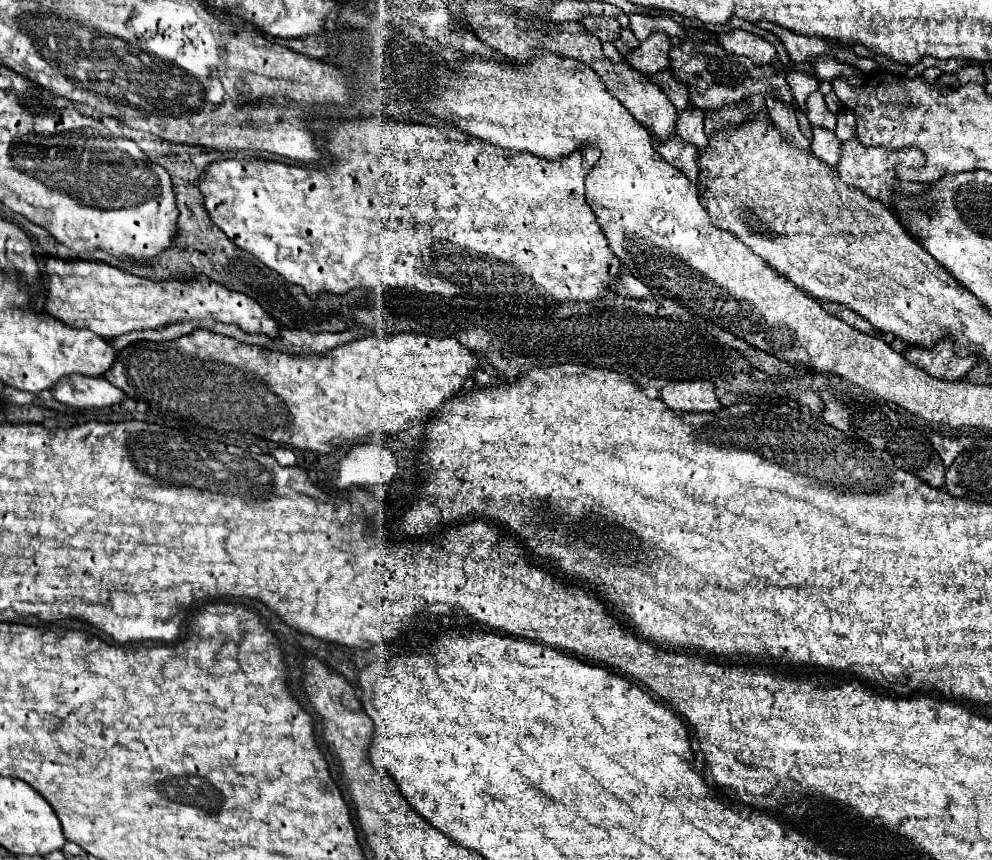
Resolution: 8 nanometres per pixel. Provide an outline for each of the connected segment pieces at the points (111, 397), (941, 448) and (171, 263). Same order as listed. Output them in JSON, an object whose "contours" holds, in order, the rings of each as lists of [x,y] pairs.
{"contours":[[[[66,376],[66,380],[62,380],[62,384],[58,384],[52,394],[58,402],[84,410],[110,408],[128,398],[120,388],[114,388],[108,380],[94,380],[86,376]]],[[[934,432],[934,434],[930,436],[930,442],[934,444],[936,452],[940,454],[944,466],[950,466],[950,464],[956,460],[956,456],[958,456],[964,448],[968,448],[972,444],[972,438],[968,436],[948,438],[948,436],[940,434],[940,432]]],[[[162,140],[162,150],[154,156],[158,164],[166,168],[172,178],[172,188],[176,194],[178,206],[178,234],[170,248],[166,248],[150,266],[140,264],[138,260],[118,258],[126,272],[134,272],[140,276],[148,276],[152,280],[162,280],[168,276],[192,276],[192,274],[206,274],[210,280],[224,284],[230,290],[248,294],[250,298],[258,300],[272,316],[280,322],[286,322],[288,328],[302,328],[302,330],[316,330],[316,332],[342,332],[352,328],[370,328],[372,334],[386,334],[386,288],[356,288],[344,296],[320,296],[310,298],[304,288],[290,284],[284,276],[264,266],[258,258],[250,252],[238,248],[228,236],[210,220],[204,196],[198,190],[198,182],[212,160],[206,160],[206,148],[192,146],[192,144],[174,144]]]]}

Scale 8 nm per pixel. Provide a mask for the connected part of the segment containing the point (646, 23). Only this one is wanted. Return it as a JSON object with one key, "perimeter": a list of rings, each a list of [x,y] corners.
{"perimeter":[[[632,14],[630,16],[630,30],[636,34],[638,40],[646,40],[652,32],[666,32],[670,38],[680,38],[682,42],[692,40],[688,30],[670,20],[670,18],[656,18],[656,16],[644,16],[644,14]]]}

